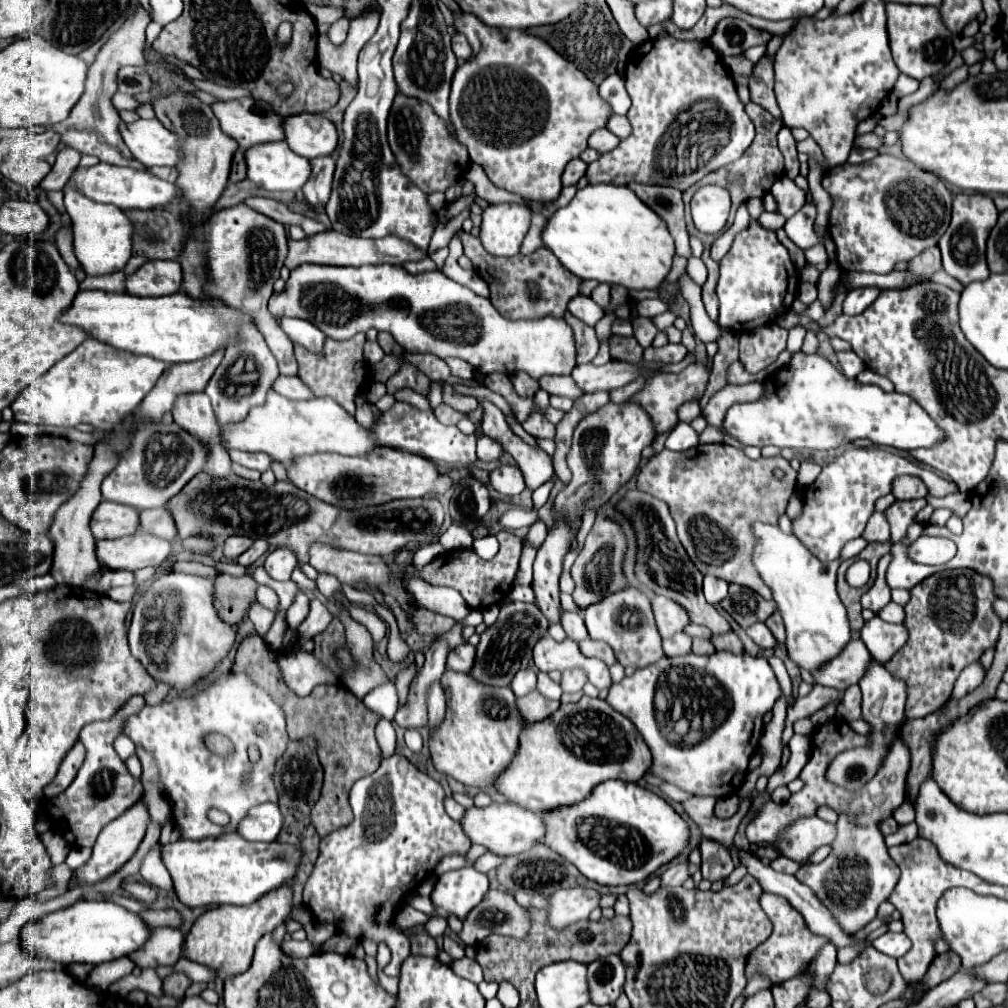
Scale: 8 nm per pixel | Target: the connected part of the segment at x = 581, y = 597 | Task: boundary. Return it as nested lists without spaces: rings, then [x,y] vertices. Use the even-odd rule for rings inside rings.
[[[598,515],[584,541],[582,551],[576,557],[574,567],[572,567],[572,579],[576,583],[572,597],[576,599],[580,609],[586,609],[588,605],[604,599],[608,593],[614,593],[616,589],[628,587],[628,579],[624,577],[624,569],[622,569],[626,547],[628,547],[628,543],[626,543],[626,535],[624,535],[622,527],[616,521]]]

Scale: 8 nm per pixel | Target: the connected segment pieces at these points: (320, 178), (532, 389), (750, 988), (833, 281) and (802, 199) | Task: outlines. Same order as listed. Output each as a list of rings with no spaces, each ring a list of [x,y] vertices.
[[[316,157],[310,159],[310,167],[312,167],[312,179],[310,185],[304,187],[304,197],[308,199],[308,203],[312,205],[320,205],[326,203],[330,197],[330,189],[332,189],[332,175],[334,175],[334,159],[328,157]]]
[[[514,373],[510,377],[510,381],[512,381],[512,385],[520,397],[534,397],[534,393],[540,389],[538,381],[528,377],[526,373]]]
[[[756,977],[756,979],[752,979],[752,981],[748,981],[748,985],[746,985],[746,989],[744,989],[744,995],[746,997],[752,997],[756,991],[760,991],[760,989],[770,989],[770,985],[768,985],[768,981],[764,981],[762,977]]]
[[[830,261],[817,282],[817,299],[822,303],[824,309],[831,306],[838,281],[840,281],[840,268],[835,261]]]
[[[782,175],[770,189],[770,193],[776,197],[778,201],[778,211],[788,219],[792,217],[796,211],[802,209],[802,205],[806,203],[806,193],[786,175]]]

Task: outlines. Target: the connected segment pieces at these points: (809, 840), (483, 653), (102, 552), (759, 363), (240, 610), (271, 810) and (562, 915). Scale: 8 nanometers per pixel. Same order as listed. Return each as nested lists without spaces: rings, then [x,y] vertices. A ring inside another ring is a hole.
[[[802,817],[792,823],[776,843],[782,855],[794,857],[798,863],[806,865],[806,859],[820,845],[826,845],[836,837],[836,827],[822,821],[820,817]]]
[[[514,601],[514,603],[504,603],[500,605],[500,615],[496,619],[494,625],[490,625],[482,635],[480,635],[480,643],[478,643],[478,651],[476,651],[476,663],[470,671],[472,677],[476,677],[478,681],[486,683],[486,685],[494,685],[494,687],[506,687],[510,685],[512,677],[516,675],[516,671],[520,669],[520,661],[522,661],[522,651],[526,647],[526,643],[536,643],[538,639],[542,639],[548,633],[548,619],[542,615],[540,607],[534,603],[522,603],[522,601]]]
[[[134,533],[120,539],[96,541],[96,559],[108,569],[136,571],[160,565],[170,553],[170,543],[148,533]]]
[[[776,323],[754,327],[750,333],[740,335],[740,363],[744,365],[746,371],[762,371],[762,369],[766,369],[786,349],[786,337],[788,337],[788,331],[782,329]]]
[[[220,573],[216,577],[216,609],[218,613],[230,621],[242,621],[246,609],[256,601],[258,583],[250,577],[232,577],[228,573]]]
[[[262,803],[248,811],[238,825],[238,835],[246,841],[274,841],[282,829],[282,813],[276,803]]]
[[[588,887],[560,889],[550,897],[550,925],[564,929],[576,921],[588,919],[592,909],[600,905],[600,891]]]

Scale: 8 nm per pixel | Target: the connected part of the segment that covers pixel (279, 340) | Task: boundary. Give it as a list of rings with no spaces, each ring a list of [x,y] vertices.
[[[240,203],[216,211],[206,223],[202,237],[208,243],[206,255],[208,255],[208,273],[212,281],[206,285],[206,291],[212,297],[224,301],[228,307],[240,309],[242,313],[250,315],[254,319],[254,325],[264,333],[264,339],[278,361],[280,375],[296,375],[298,363],[294,359],[292,341],[286,333],[282,333],[280,325],[268,313],[266,307],[272,295],[272,285],[280,277],[280,269],[288,255],[286,227]]]

